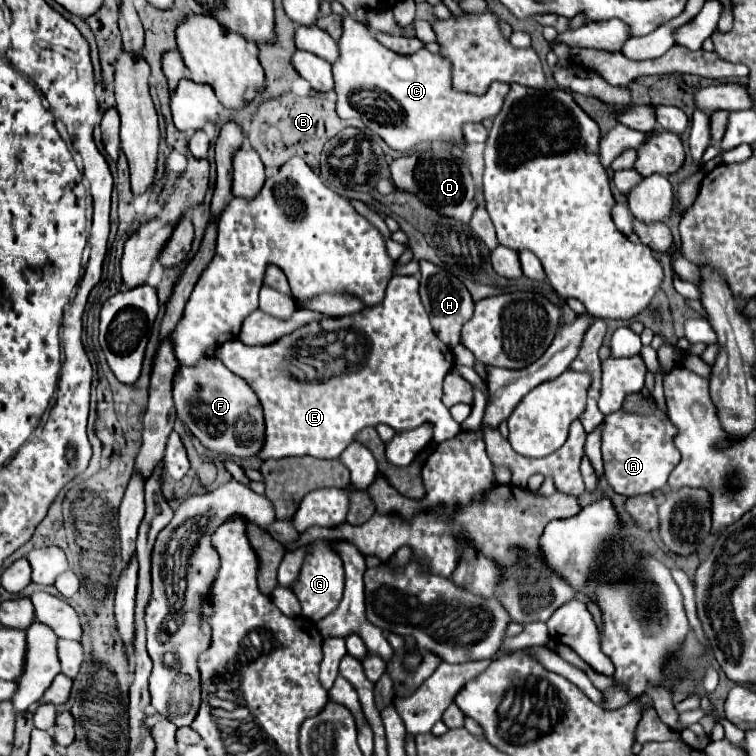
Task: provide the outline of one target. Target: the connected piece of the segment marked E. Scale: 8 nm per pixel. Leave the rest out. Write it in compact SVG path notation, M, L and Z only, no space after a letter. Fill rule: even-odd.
M395 275L387 285L385 299L377 307L365 307L349 317L321 319L321 331L325 335L335 333L337 341L341 341L339 333L343 333L343 345L337 345L337 341L315 341L315 337L309 335L305 345L299 345L299 351L293 353L285 343L277 351L275 343L247 347L237 339L217 349L217 357L225 367L241 379L247 379L259 395L265 417L265 443L257 453L261 461L303 455L337 459L363 427L375 427L379 423L393 427L397 433L431 423L435 427L435 443L451 439L461 431L461 425L453 421L449 409L441 403L443 379L453 369L455 359L451 349L437 339L429 323L429 315L419 297L417 277ZM355 341L359 345L363 343L365 351L359 351L363 355L357 353L353 371L321 381L325 373L331 375L331 363L345 363L347 351L351 357L357 345ZM285 363L289 363L289 371L295 379L285 369Z

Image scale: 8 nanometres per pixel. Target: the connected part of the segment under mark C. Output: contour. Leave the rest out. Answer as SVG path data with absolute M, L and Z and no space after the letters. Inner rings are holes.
M353 17L343 19L343 35L339 39L339 59L333 63L333 79L337 93L337 115L341 119L361 119L371 131L375 131L391 149L409 151L421 141L445 141L449 145L463 143L463 123L467 121L483 121L487 117L495 117L503 107L503 99L509 93L507 83L495 81L487 95L469 95L459 93L451 87L451 63L441 55L429 53L427 49L419 49L413 55L399 55L383 47L375 41L369 29L355 21ZM389 99L395 103L395 111L389 111Z

